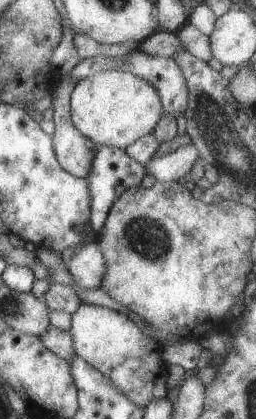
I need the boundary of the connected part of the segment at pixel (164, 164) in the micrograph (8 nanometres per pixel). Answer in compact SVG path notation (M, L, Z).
M192 142L166 154L164 158L152 157L145 163L146 172L152 176L156 183L178 181L190 174L197 160L200 159L200 152Z

